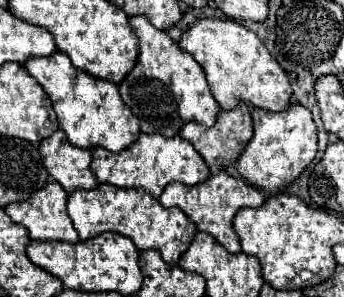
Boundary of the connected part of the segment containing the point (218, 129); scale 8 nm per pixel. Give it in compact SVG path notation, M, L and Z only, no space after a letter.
M238 105L238 109L230 109L230 111L222 109L212 127L204 127L204 125L198 125L198 123L190 121L190 123L186 123L182 127L180 135L184 139L188 139L194 145L194 149L198 149L198 153L202 155L206 165L210 165L210 167L226 167L228 163L236 161L236 157L240 153L240 145L247 143L252 138L253 123L250 105Z

